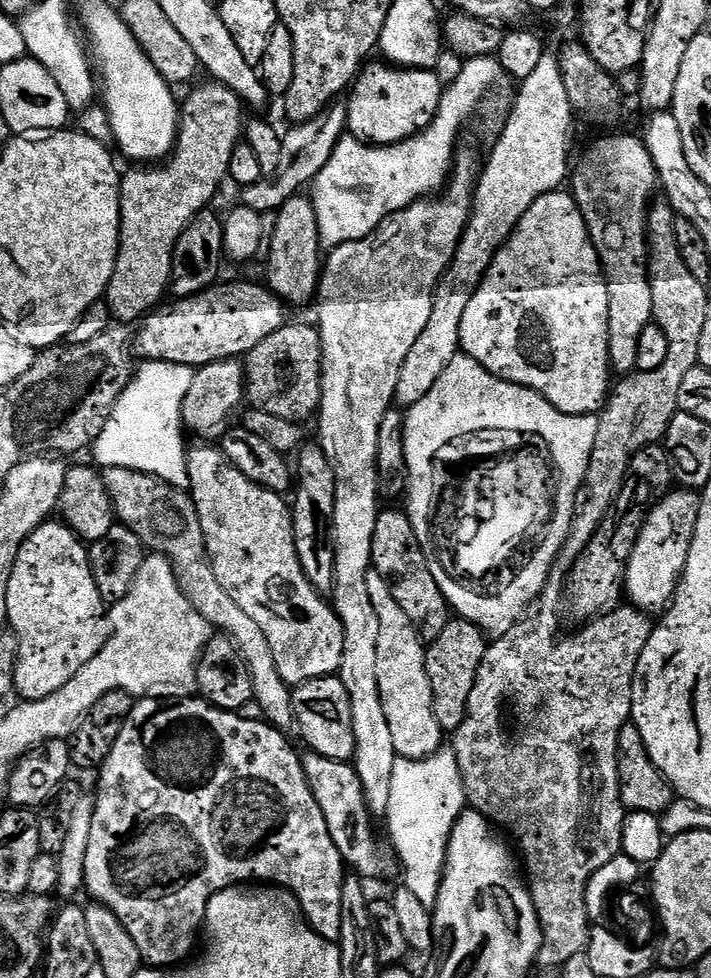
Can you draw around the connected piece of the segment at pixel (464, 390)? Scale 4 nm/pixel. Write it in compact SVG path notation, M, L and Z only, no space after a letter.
M457 354L454 362L442 370L442 378L434 382L430 394L422 402L411 405L404 417L404 441L408 461L408 486L406 489L406 511L414 526L414 534L422 540L425 537L428 512L431 511L432 487L428 481L430 462L434 450L438 450L444 440L462 438L462 434L474 434L480 428L528 428L528 432L544 432L552 452L556 452L556 464L560 464L560 512L556 512L556 524L540 548L540 556L532 560L528 572L508 588L505 596L496 600L480 600L480 596L468 596L464 588L456 588L440 568L430 566L438 590L448 600L448 607L461 620L469 620L479 626L485 637L495 638L506 634L524 615L529 604L539 596L552 573L554 562L570 534L570 522L574 518L577 499L584 487L584 472L590 466L590 454L594 450L594 438L598 434L598 419L590 416L567 416L557 410L540 392L530 390L521 384L498 378L490 374L474 358Z

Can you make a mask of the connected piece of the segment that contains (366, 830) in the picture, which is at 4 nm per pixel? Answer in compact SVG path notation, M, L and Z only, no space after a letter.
M309 751L307 755L303 757L306 782L326 818L330 838L334 838L334 846L338 846L345 865L355 875L368 882L388 880L395 872L397 875L396 854L383 839L380 841L376 837L376 832L372 829L374 817L368 811L368 803L355 767L343 760L331 760L320 756L317 752Z

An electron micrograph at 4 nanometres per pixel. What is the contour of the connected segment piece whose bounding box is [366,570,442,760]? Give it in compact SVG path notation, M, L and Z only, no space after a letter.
M374 570L368 573L366 587L370 590L370 602L378 614L378 690L382 700L382 710L386 712L386 723L390 726L390 735L394 738L394 750L397 757L405 760L421 760L430 754L439 752L442 747L442 733L434 718L430 678L426 674L425 641L416 633L416 627L406 618L402 606L394 602L394 594L390 594L390 586Z

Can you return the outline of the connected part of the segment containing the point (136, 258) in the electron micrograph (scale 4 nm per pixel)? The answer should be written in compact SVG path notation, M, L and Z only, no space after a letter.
M207 82L208 84L200 84L188 97L183 97L182 103L179 105L180 110L180 126L176 130L176 146L172 149L171 156L167 160L157 163L155 166L136 166L133 172L125 171L120 182L120 249L118 250L118 258L114 266L114 274L108 283L108 291L106 293L106 303L113 321L119 322L124 326L132 326L140 322L153 311L161 303L160 300L169 291L168 279L172 273L172 255L174 254L174 246L178 242L178 238L182 234L182 230L186 230L186 226L198 213L205 211L209 207L208 204L216 196L216 191L220 188L220 183L228 180L228 167L230 166L230 154L234 154L237 144L241 143L244 125L246 123L245 105L238 99L232 91L226 86L215 82Z

